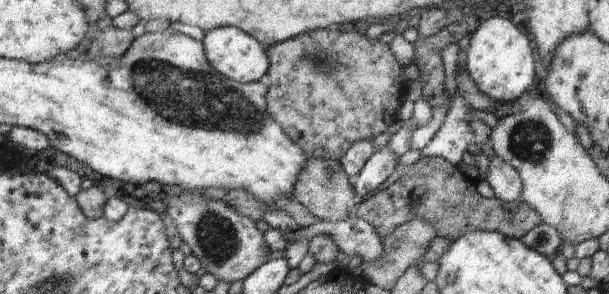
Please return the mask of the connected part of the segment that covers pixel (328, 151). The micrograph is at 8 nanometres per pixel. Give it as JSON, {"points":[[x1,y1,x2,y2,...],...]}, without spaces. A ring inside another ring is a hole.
{"points":[[336,26,336,30,306,32,292,40,267,47,266,52,270,63,267,72,270,78,268,112,307,155,340,162,352,144,374,139,398,121,396,112,406,101,404,96,408,81,400,79,404,66,396,60,388,43,370,39,356,30,344,30,344,26],[318,52,328,54,328,58,324,56,324,62,316,60,312,54]]}

